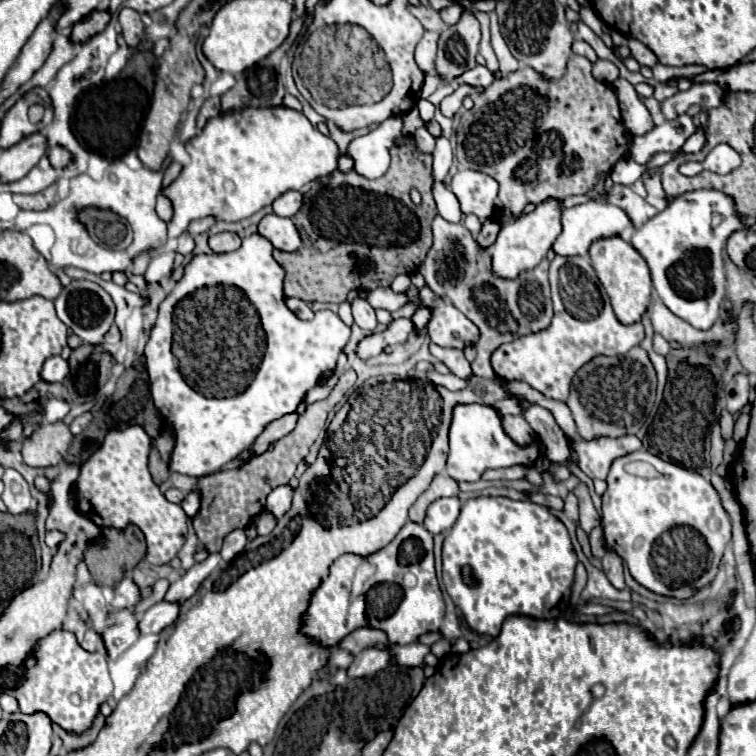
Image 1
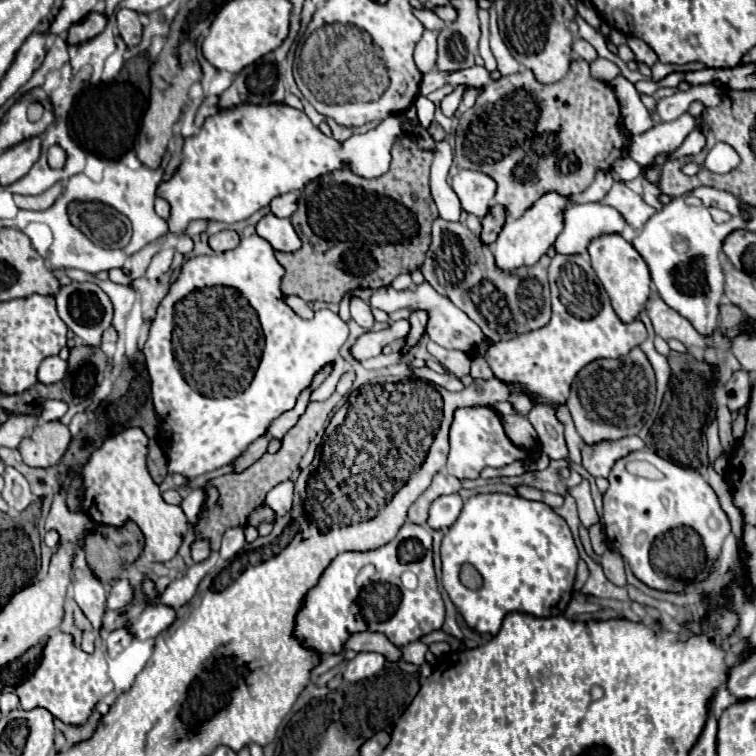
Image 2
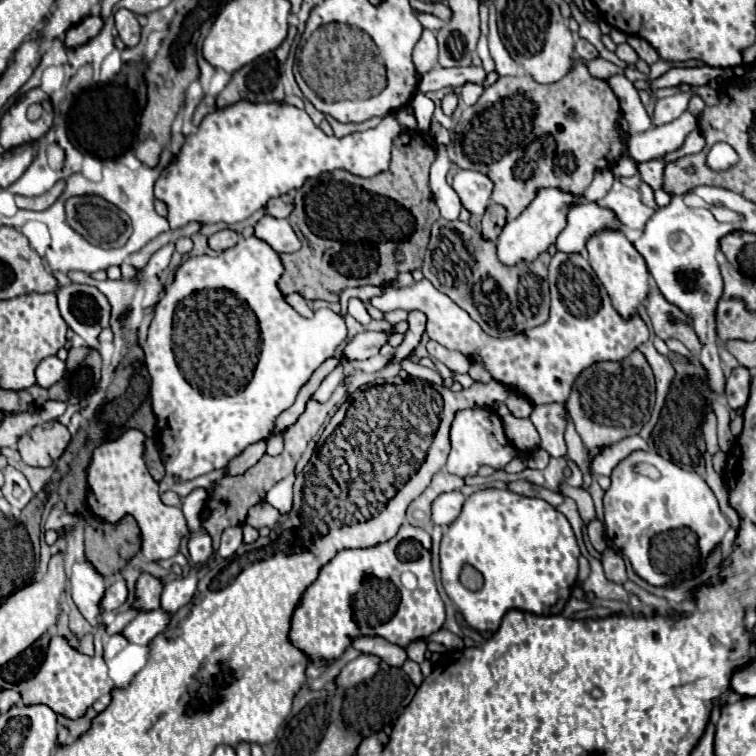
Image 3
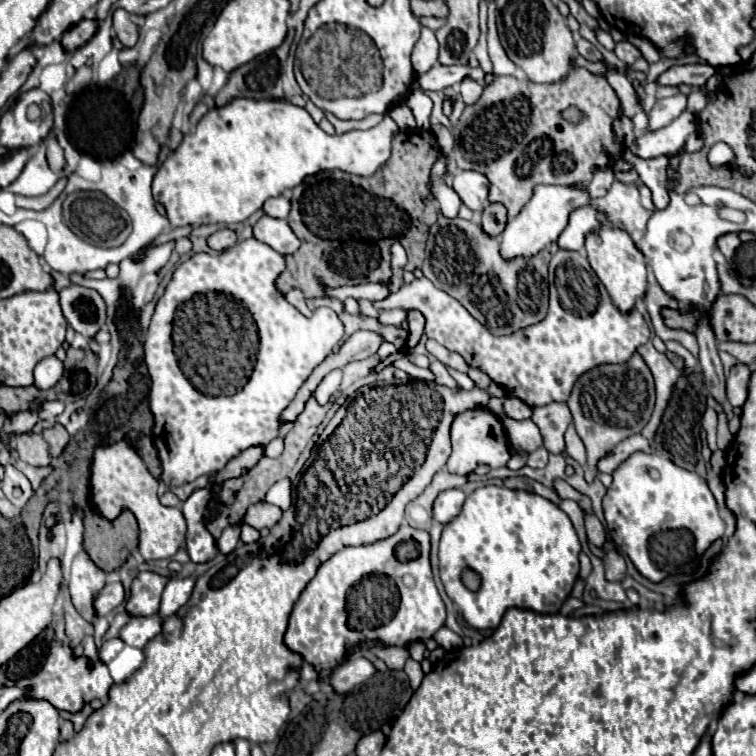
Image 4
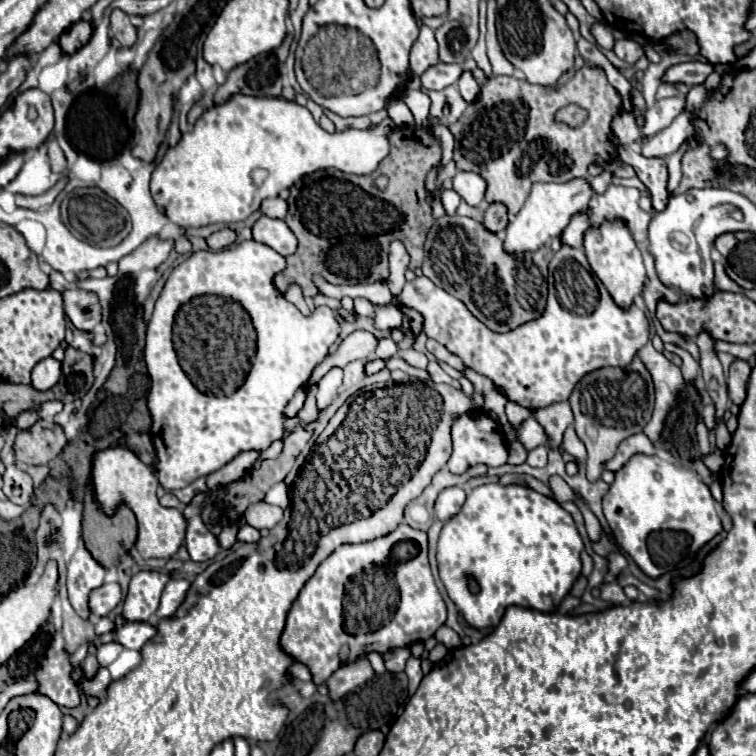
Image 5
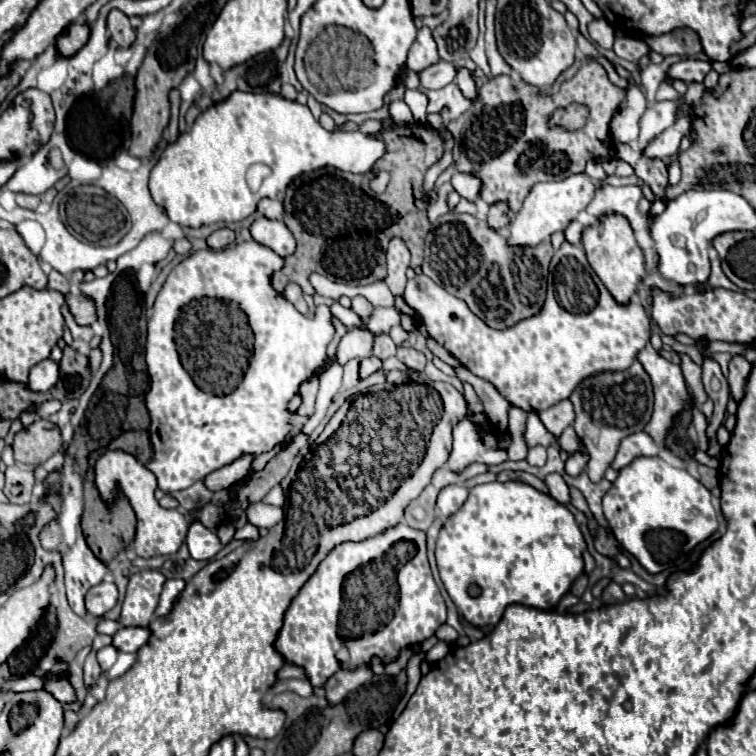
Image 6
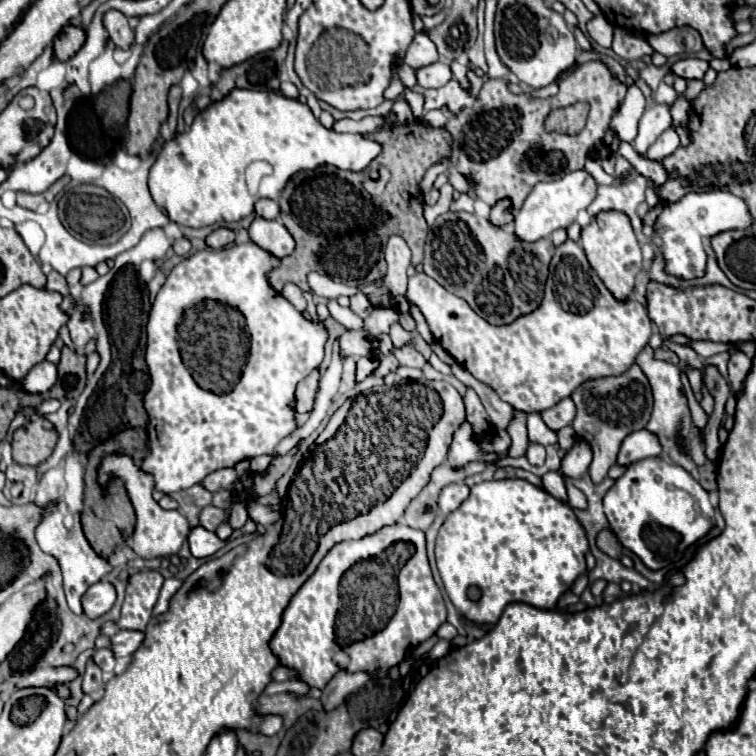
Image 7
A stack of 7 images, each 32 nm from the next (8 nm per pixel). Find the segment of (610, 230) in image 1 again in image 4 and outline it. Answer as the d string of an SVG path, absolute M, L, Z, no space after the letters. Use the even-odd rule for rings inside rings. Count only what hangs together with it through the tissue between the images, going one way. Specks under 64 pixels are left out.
M592 204L580 206L574 212L570 212L568 226L560 234L558 246L568 248L568 250L578 250L578 252L584 250L586 236L602 226L602 220L598 216L600 216L600 212Z

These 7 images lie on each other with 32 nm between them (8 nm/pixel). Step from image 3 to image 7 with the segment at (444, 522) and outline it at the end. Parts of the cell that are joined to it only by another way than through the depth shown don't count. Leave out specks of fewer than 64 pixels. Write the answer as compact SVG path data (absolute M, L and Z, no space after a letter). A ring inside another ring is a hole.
M448 484L448 488L444 488L440 492L438 498L438 508L444 516L448 516L450 512L454 512L470 494L470 488L466 484Z

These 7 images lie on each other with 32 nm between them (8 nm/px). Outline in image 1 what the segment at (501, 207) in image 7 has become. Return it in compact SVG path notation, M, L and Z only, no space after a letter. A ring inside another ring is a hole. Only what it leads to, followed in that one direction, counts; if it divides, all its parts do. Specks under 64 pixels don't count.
M486 220L486 224L482 226L482 230L480 230L480 234L478 234L478 244L480 244L480 248L490 248L492 246L492 242L496 240L496 236L498 236L498 230L500 230L500 224L498 222L494 222L494 220Z

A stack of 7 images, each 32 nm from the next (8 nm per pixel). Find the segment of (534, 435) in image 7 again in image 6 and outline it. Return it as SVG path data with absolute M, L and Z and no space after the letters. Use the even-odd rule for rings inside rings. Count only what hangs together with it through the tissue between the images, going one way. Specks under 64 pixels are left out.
M530 412L530 414L528 414L524 440L526 440L528 448L534 448L534 446L552 446L552 444L556 444L554 436L544 428L544 424L540 422L540 418L538 418L536 412Z

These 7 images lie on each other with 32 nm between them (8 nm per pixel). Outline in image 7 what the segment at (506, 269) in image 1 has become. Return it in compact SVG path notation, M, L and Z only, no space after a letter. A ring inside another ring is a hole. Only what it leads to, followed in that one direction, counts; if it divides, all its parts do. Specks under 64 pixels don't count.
M576 170L554 182L540 182L532 188L524 206L514 216L514 236L520 242L536 242L540 238L550 238L558 228L568 228L580 210L584 210L596 196L596 182L586 170Z

